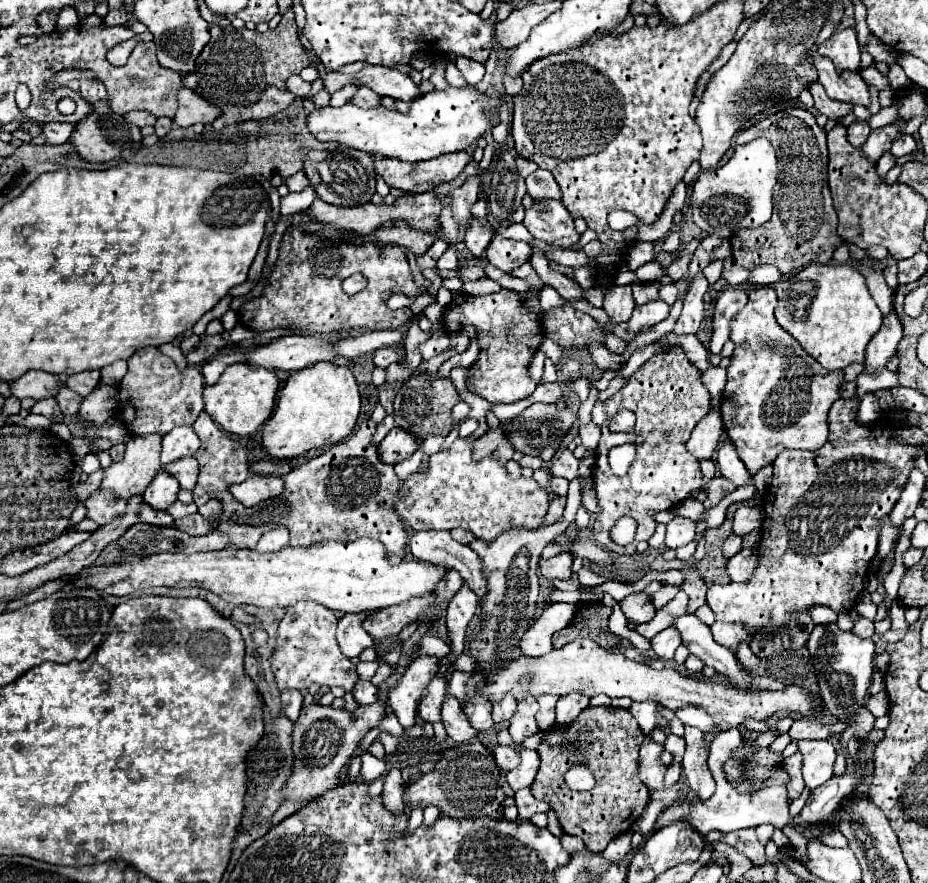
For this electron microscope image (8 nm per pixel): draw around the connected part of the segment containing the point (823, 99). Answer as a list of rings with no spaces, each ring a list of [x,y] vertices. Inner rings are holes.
[[[812,83],[810,85],[810,93],[814,97],[814,105],[816,105],[818,113],[822,113],[822,115],[826,115],[826,117],[830,117],[834,121],[838,121],[840,117],[848,115],[850,109],[852,109],[852,105],[848,105],[848,103],[838,103],[836,99],[830,99],[826,95],[822,83]]]

